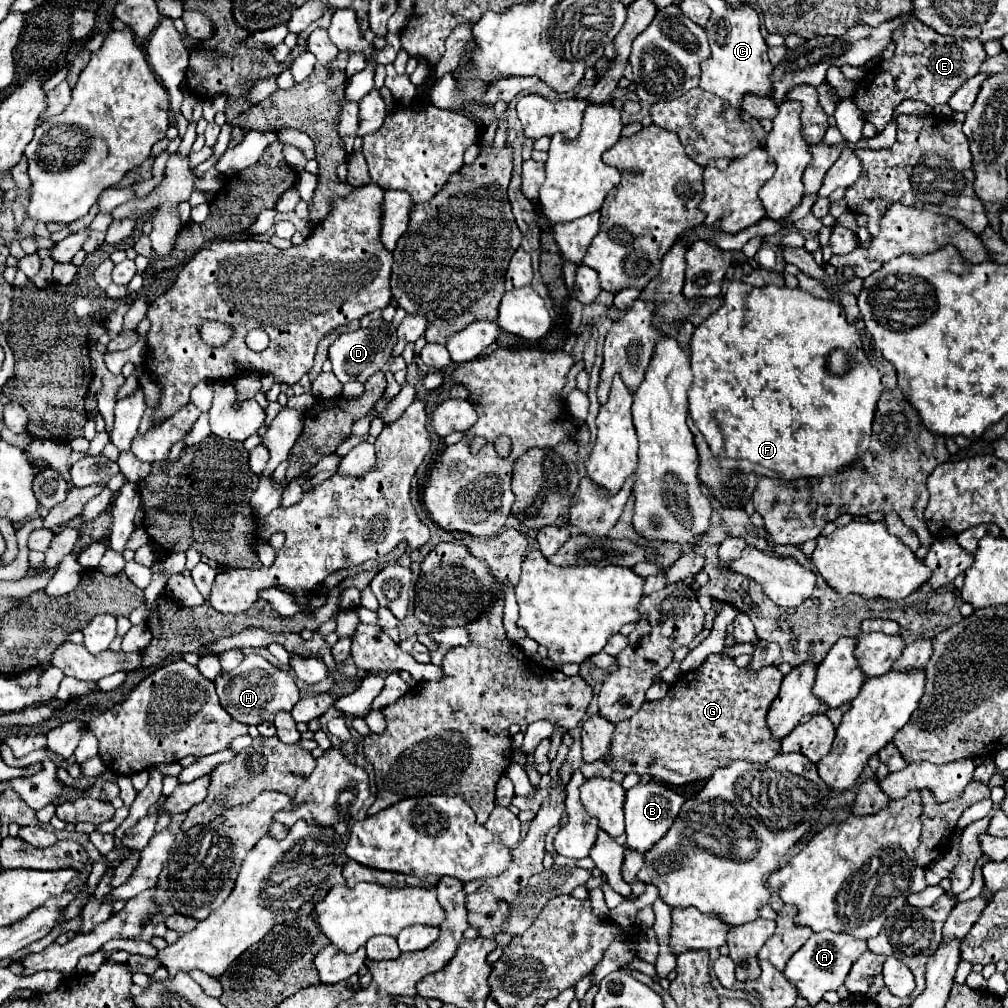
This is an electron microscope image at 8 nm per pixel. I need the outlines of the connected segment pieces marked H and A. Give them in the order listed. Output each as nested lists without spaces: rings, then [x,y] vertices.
[[[254,653],[246,655],[244,661],[236,669],[222,671],[214,679],[214,685],[216,685],[216,693],[220,697],[220,705],[236,721],[240,721],[244,725],[260,725],[264,721],[272,721],[276,713],[290,711],[300,699],[300,691],[294,683],[294,677]]]
[[[822,931],[812,935],[786,963],[784,977],[796,985],[798,997],[804,997],[810,1005],[816,1005],[822,1001],[826,991],[836,991],[840,985],[844,985],[844,979],[852,967],[852,963],[868,949],[866,941],[856,939],[848,933],[832,933]]]

